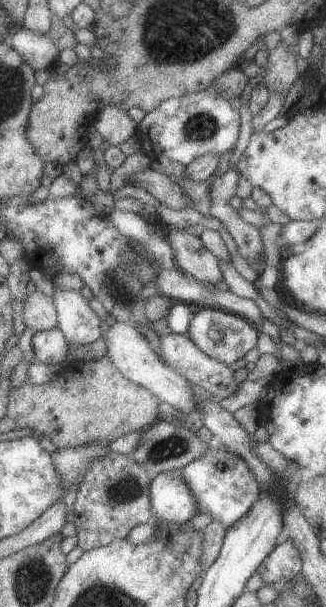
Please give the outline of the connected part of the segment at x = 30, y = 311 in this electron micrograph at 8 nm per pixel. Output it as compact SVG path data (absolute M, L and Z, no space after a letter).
M37 289L34 293L30 293L25 304L25 319L28 328L36 333L57 329L60 321L55 297L50 297Z

